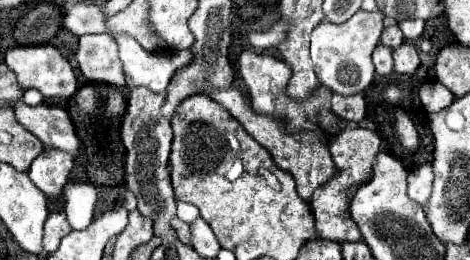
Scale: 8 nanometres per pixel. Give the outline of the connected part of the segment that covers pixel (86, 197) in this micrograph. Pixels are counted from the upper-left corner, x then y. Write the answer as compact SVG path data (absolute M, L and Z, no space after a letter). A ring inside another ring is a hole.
M68 182L64 188L64 212L68 216L68 224L72 230L84 230L90 226L96 206L96 188L92 184L74 184Z

